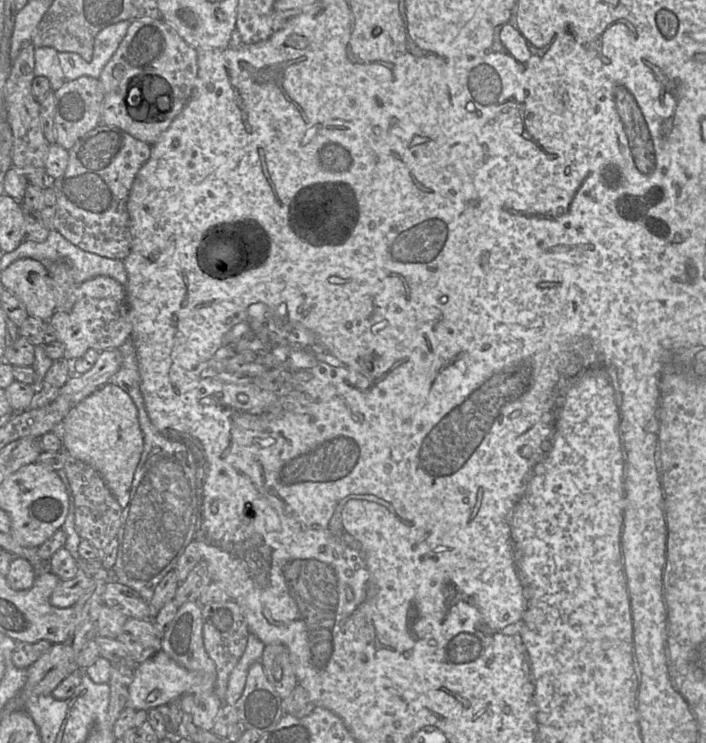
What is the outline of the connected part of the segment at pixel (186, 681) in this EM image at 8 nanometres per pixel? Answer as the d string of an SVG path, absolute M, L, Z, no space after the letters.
M163 651L143 663L138 664L134 679L129 687L129 706L135 711L149 711L159 706L178 701L181 696L196 684L196 674L180 666Z

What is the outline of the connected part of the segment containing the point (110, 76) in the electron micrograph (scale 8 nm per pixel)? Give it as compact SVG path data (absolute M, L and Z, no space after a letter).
M161 19L127 20L130 25L99 76L103 86L102 124L116 126L150 144L158 140L190 100L198 77L198 51L187 44L172 25Z

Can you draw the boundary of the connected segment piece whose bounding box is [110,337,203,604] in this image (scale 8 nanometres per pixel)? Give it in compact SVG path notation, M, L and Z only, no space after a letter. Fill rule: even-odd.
M132 337L119 348L122 362L118 371L112 376L113 383L126 391L134 401L143 433L143 450L133 477L129 502L122 508L121 527L118 532L118 548L116 562L112 568L113 579L134 590L148 604L162 579L172 571L186 546L195 539L201 526L203 504L202 492L197 492L195 483L195 459L189 448L180 442L164 436L152 424L145 408L141 391L137 353Z

